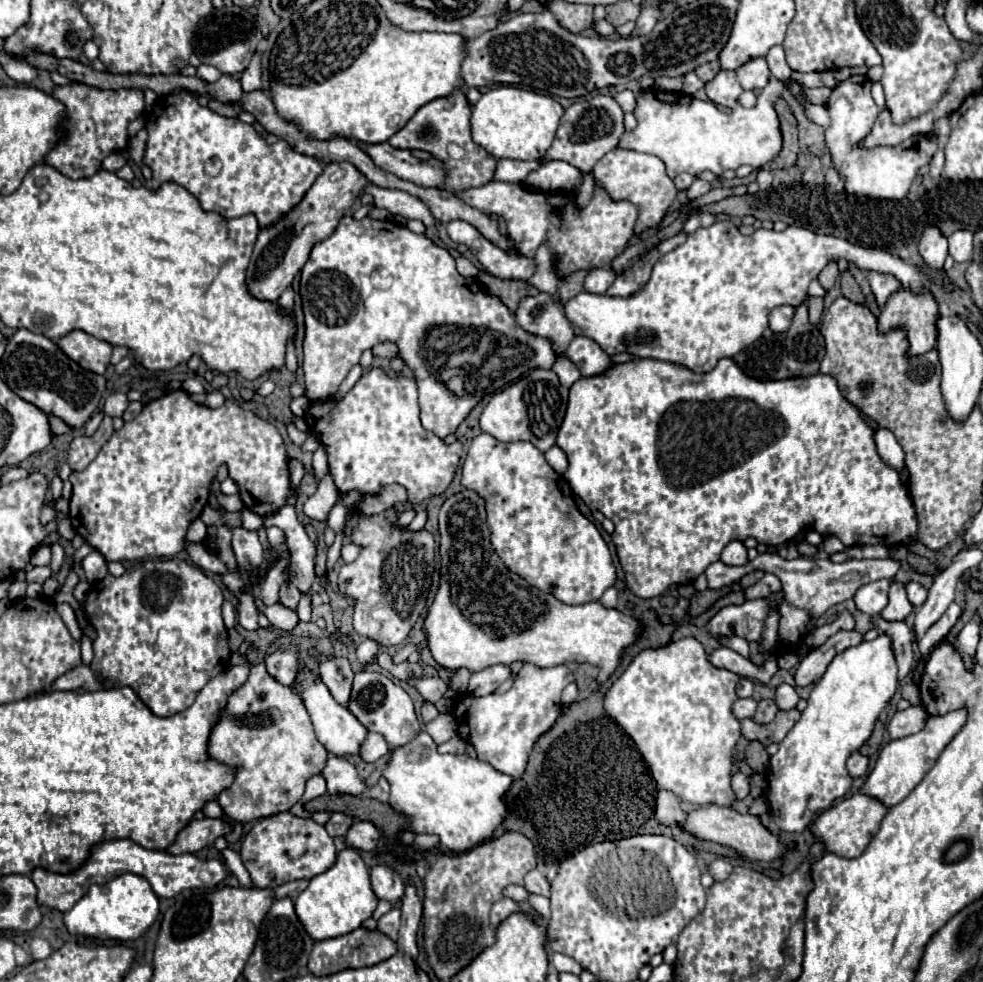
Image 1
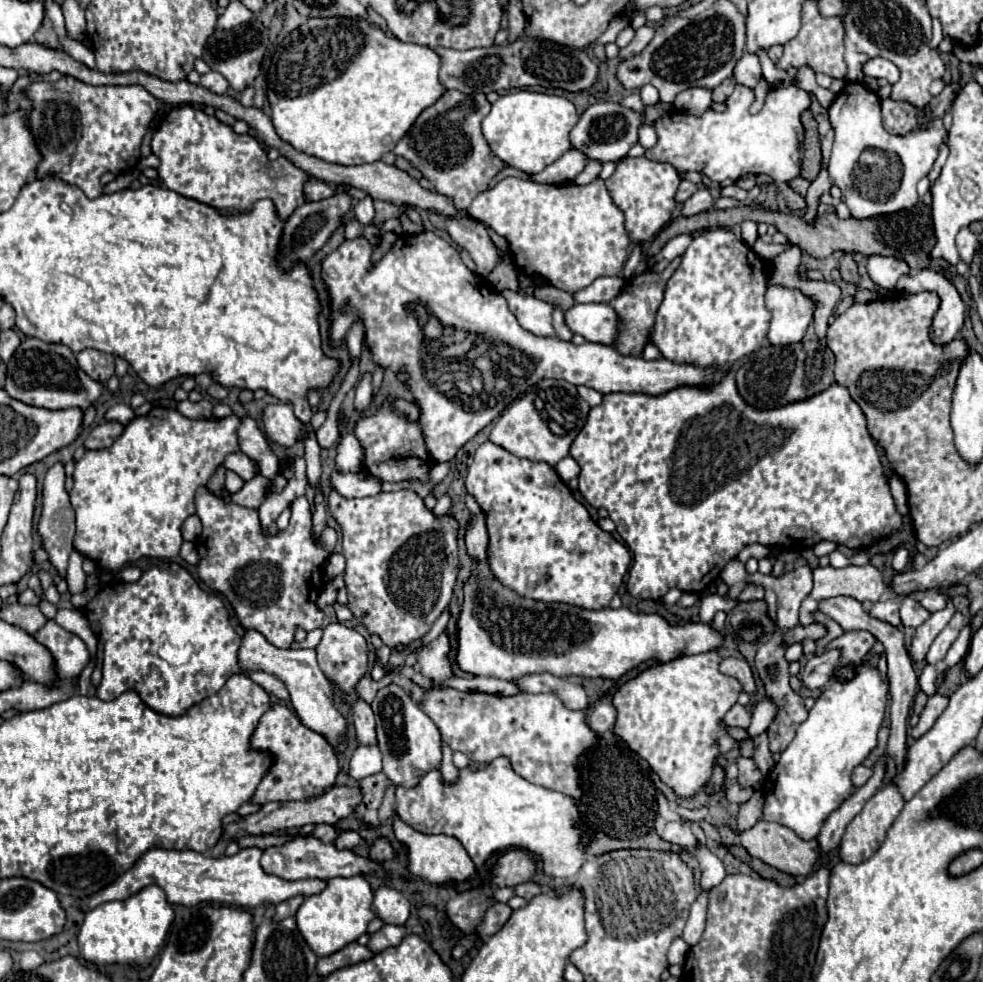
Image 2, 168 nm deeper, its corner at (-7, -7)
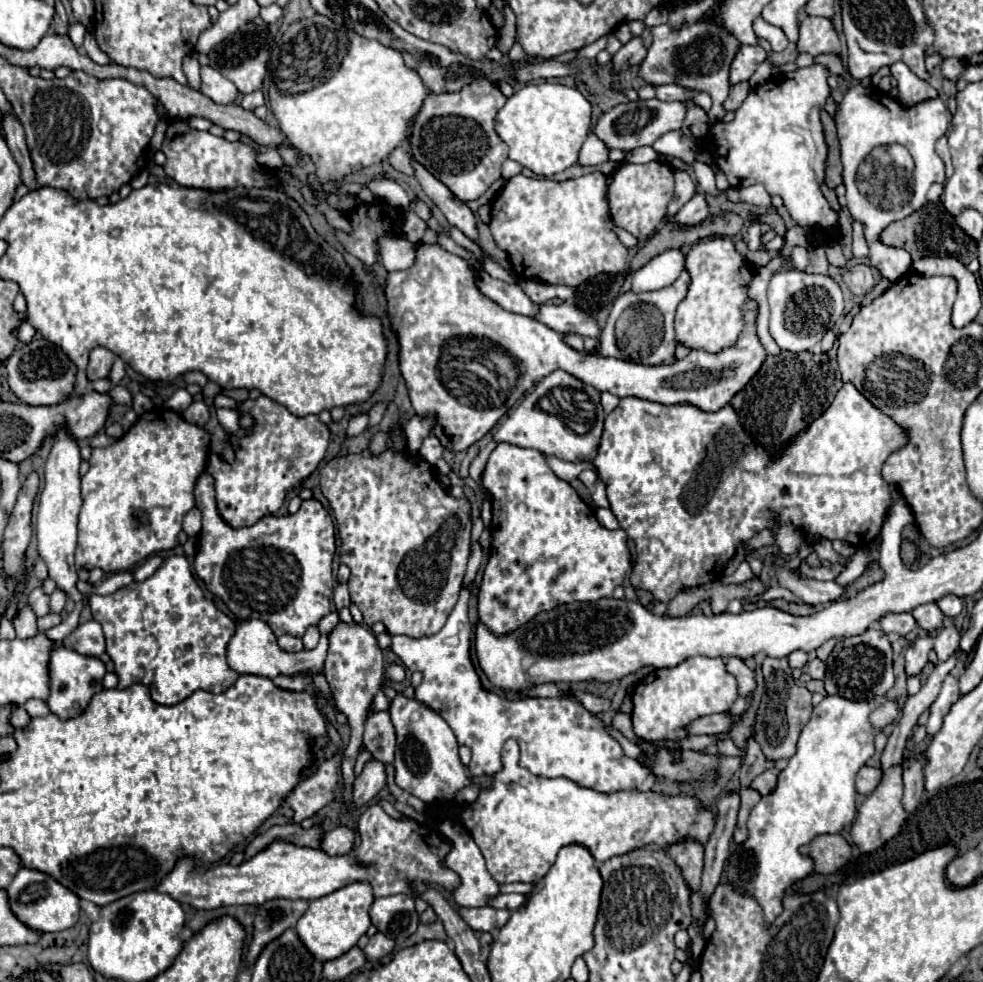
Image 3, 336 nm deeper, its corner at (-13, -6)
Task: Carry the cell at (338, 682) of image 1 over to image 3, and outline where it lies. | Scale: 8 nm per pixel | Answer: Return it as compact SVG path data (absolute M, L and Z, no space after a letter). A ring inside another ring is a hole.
M388 712L368 716L364 730L364 746L376 760L392 764L396 750L396 730L392 726L392 720L388 718Z

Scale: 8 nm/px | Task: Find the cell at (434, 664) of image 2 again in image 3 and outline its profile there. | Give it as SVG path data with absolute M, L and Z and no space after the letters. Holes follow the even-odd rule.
M480 542L472 544L472 554L468 560L468 568L464 574L464 582L462 582L462 590L460 590L460 598L454 606L454 610L448 616L448 622L444 624L444 628L434 634L434 636L424 636L424 638L410 638L410 636L392 636L392 650L394 654L402 660L402 664L412 670L412 672L422 672L424 680L422 684L416 688L416 700L422 704L428 704L432 710L436 710L452 728L452 732L456 734L460 744L466 744L472 748L472 760L468 764L468 772L472 776L494 776L496 772L500 772L500 750L504 746L504 742L508 738L514 738L520 746L520 766L528 768L532 774L540 774L542 778L570 778L574 780L578 786L584 788L592 788L598 792L616 792L616 790L626 790L626 788L638 788L650 774L652 770L644 764L640 764L634 758L628 758L622 752L622 746L610 738L604 730L604 724L600 718L592 716L588 710L584 710L584 706L580 706L580 702L574 700L566 700L566 698L522 698L522 700L506 700L494 692L486 692L482 688L480 676L474 672L474 664L470 660L470 620L468 620L468 598L470 598L470 590L468 586L472 584L476 570L482 562L482 546Z

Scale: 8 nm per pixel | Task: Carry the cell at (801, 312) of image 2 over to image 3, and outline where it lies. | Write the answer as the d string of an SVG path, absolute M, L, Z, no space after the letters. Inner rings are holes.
M780 270L768 286L770 334L782 350L804 352L816 346L826 330L834 328L844 312L844 298L838 282L830 276L808 274L802 270Z

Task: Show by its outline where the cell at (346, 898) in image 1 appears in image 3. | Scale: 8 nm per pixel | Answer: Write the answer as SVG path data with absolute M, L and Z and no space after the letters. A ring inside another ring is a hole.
M352 882L328 896L316 898L310 902L310 908L296 924L296 934L308 946L314 958L320 958L320 962L328 962L332 958L338 958L340 954L346 954L352 946L356 946L358 938L366 934L370 928L370 916L368 910L374 902L372 888L366 882Z

